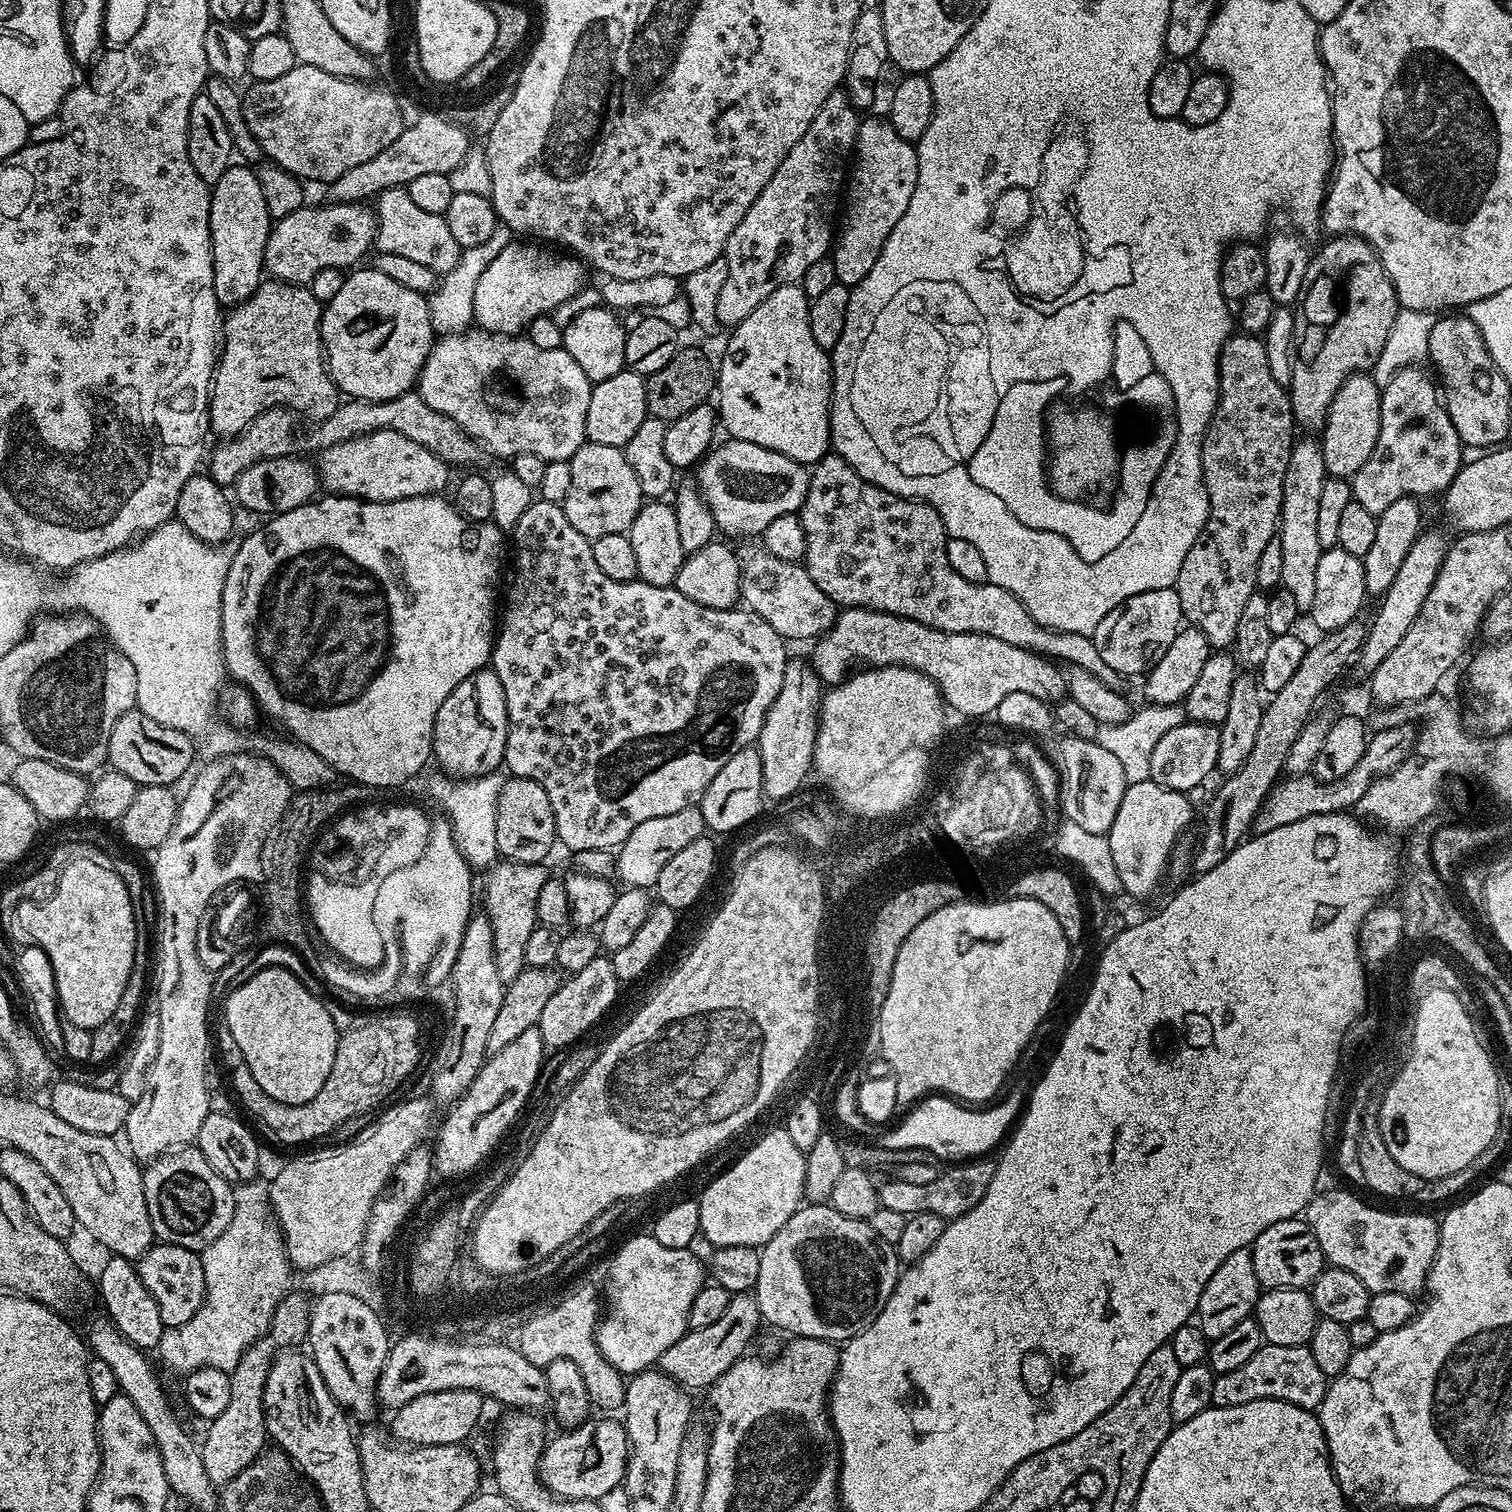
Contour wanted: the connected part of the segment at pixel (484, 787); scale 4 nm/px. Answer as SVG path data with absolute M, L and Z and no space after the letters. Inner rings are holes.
M494 771L457 782L447 774L439 775L432 780L432 796L441 804L437 805L452 823L452 833L462 858L473 870L491 869L498 860L498 794L502 794L505 777L499 771Z

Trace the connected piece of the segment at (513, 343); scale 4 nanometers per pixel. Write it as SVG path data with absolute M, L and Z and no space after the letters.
M473 326L463 332L441 335L433 343L420 371L418 391L426 406L454 418L493 457L538 454L538 458L546 461L569 461L586 443L586 410L590 406L592 385L582 366L570 358L563 346L542 350L530 339L503 336Z

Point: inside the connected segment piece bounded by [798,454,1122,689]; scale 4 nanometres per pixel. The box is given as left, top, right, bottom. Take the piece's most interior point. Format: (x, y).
(865, 548)

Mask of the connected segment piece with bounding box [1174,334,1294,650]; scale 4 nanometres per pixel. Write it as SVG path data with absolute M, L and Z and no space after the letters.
M1233 334L1229 336L1220 355L1220 397L1216 403L1216 414L1212 417L1211 422L1208 423L1208 429L1202 442L1202 470L1204 471L1204 485L1208 495L1208 521L1202 530L1202 534L1198 534L1194 546L1190 546L1190 554L1186 554L1186 558L1182 561L1182 570L1178 570L1178 578L1174 585L1178 594L1178 602L1180 603L1183 619L1191 627L1202 630L1202 634L1206 634L1209 649L1228 650L1235 645L1236 635L1238 634L1238 622L1242 622L1242 610L1246 606L1246 602L1250 602L1250 598L1257 595L1256 571L1258 570L1258 558L1262 558L1262 550L1266 550L1266 546L1278 532L1280 507L1284 497L1286 466L1290 462L1290 454L1292 453L1294 443L1292 428L1294 429L1292 401L1285 385L1274 382L1274 374L1270 374L1270 366L1266 362L1266 350L1264 349L1263 339L1256 334Z

